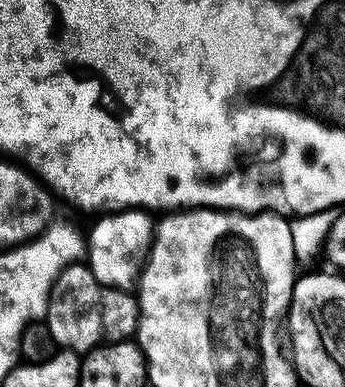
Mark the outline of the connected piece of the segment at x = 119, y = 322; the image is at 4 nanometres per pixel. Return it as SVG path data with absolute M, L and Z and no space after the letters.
M84 263L68 264L49 292L47 323L54 345L84 354L101 344L130 339L137 331L138 301L129 295L99 282Z

